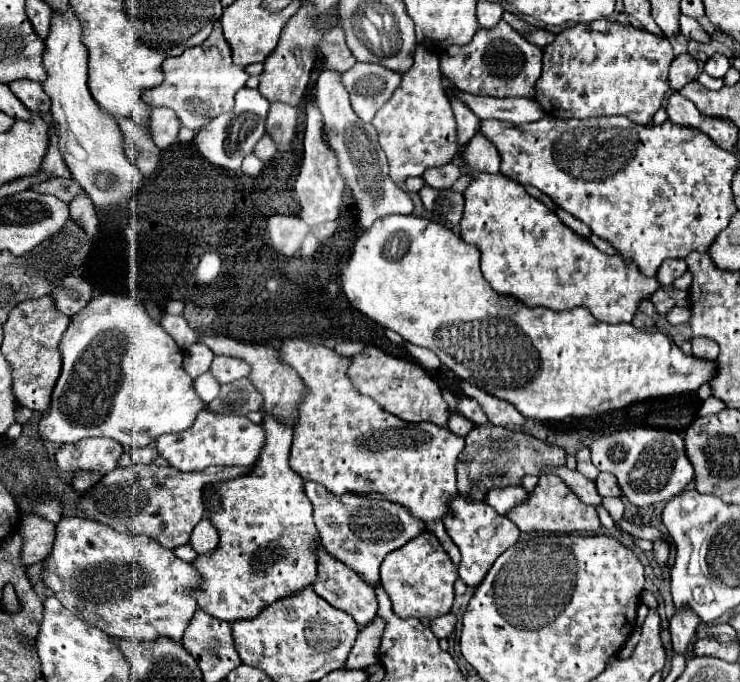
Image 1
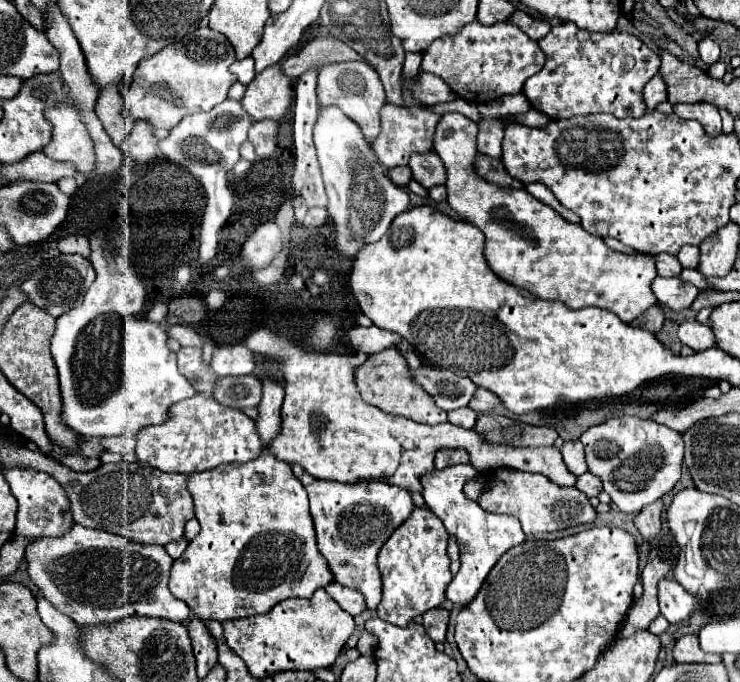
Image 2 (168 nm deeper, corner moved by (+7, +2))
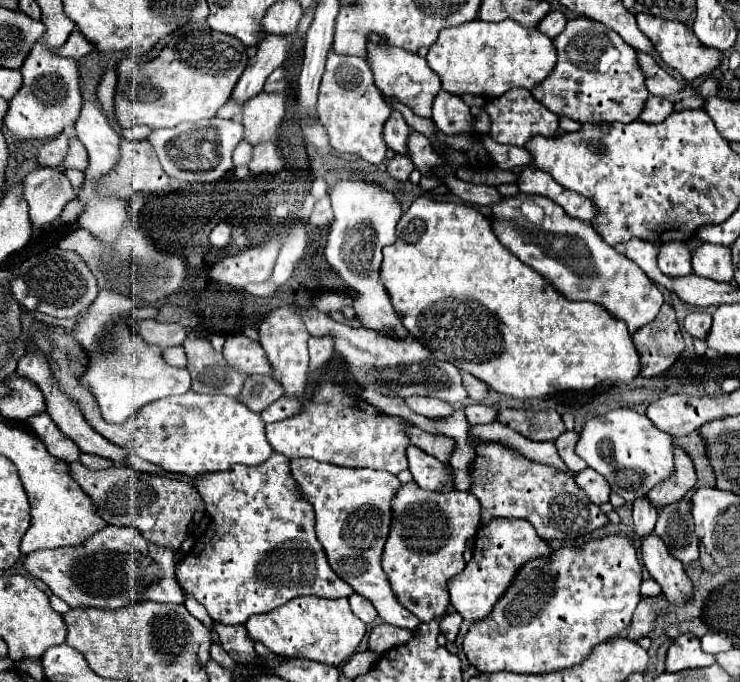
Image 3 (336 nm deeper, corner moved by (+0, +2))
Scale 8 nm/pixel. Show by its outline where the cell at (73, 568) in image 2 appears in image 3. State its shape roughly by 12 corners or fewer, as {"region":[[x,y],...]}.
{"region":[[138,529],[40,549],[24,569],[70,609],[182,605],[174,551]]}

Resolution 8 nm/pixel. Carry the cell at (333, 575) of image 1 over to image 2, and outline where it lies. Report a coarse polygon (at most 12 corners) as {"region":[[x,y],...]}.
{"region":[[327,585],[325,591],[353,617],[365,611],[365,601],[355,589]]}

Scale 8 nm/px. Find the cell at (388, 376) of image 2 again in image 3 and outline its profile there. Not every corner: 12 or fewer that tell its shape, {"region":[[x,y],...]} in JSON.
{"region":[[406,397],[406,405],[424,417],[444,419],[454,407],[434,397]]}

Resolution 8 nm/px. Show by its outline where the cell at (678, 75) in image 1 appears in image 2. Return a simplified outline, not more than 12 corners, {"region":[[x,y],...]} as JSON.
{"region":[[655,75],[643,89],[647,111],[667,101],[667,87]]}

